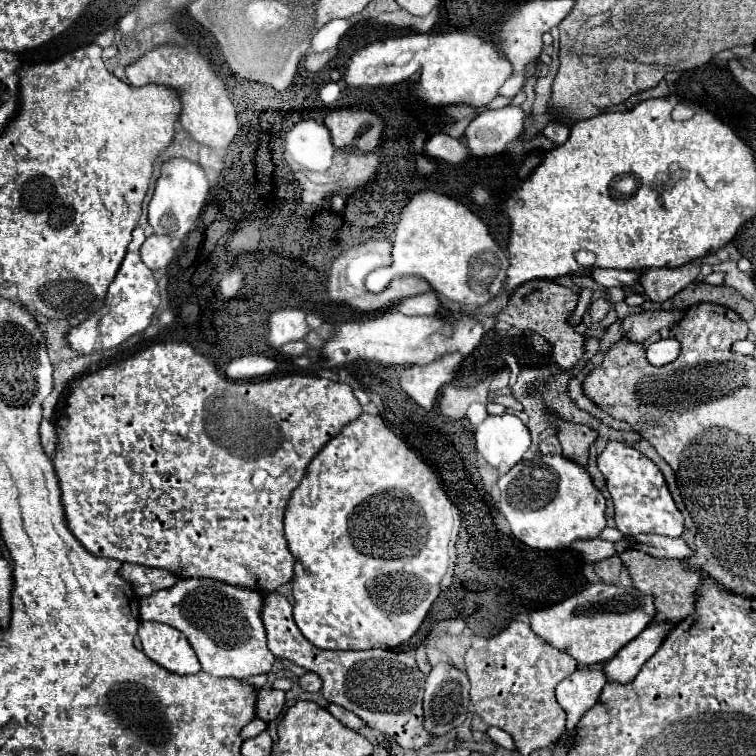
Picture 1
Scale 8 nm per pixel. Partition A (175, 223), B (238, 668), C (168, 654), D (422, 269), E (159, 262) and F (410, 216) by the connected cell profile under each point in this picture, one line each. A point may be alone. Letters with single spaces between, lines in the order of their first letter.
A
B
C
D F
E

